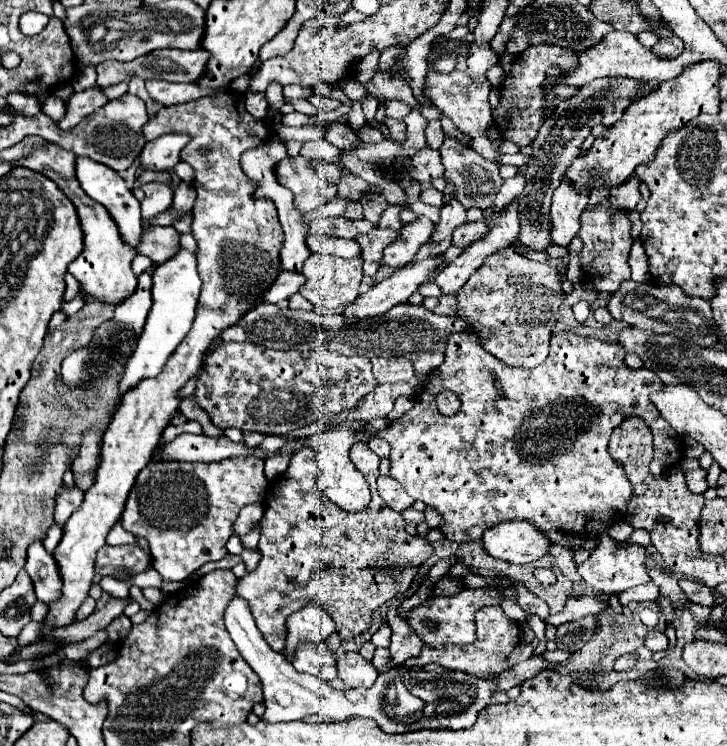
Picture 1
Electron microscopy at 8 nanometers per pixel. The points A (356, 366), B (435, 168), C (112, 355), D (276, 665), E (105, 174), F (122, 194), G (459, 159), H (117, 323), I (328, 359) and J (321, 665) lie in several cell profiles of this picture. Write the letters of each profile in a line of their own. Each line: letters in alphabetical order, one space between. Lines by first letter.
A I
B
C H
D
E F
G
J

